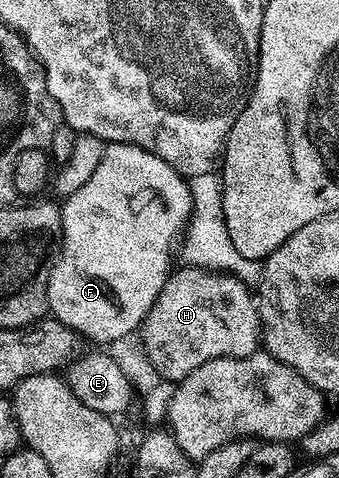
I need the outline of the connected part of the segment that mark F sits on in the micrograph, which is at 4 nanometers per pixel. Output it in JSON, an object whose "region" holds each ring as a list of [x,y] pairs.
{"region":[[[106,143],[103,150],[103,158],[99,161],[99,166],[95,169],[95,174],[91,174],[91,182],[86,182],[80,190],[75,190],[75,194],[64,197],[60,205],[61,210],[61,250],[59,259],[53,264],[53,269],[49,275],[49,285],[47,286],[47,298],[49,299],[49,312],[52,319],[58,320],[60,324],[66,324],[78,337],[94,340],[94,345],[109,346],[112,340],[121,340],[124,336],[129,336],[138,331],[146,313],[153,304],[157,294],[168,279],[171,273],[169,266],[169,246],[173,238],[178,237],[179,231],[184,227],[191,211],[191,201],[189,199],[188,185],[186,177],[180,176],[171,165],[163,162],[155,154],[143,150],[134,144],[110,144]]]}

